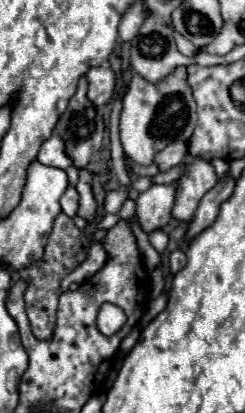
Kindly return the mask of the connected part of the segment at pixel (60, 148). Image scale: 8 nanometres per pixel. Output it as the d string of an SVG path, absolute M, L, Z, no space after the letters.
M50 136L42 144L42 148L38 152L38 160L46 166L54 166L54 168L62 168L62 170L66 170L72 164L72 158L66 154L66 146L60 136Z

